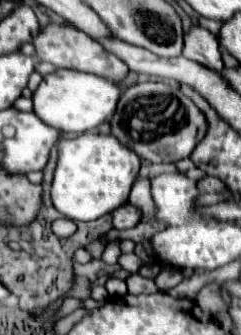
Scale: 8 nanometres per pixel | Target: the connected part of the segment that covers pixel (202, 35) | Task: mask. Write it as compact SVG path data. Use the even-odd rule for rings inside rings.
M191 26L191 30L185 34L187 42L183 48L183 56L189 60L195 60L211 70L223 70L223 60L219 52L217 36L213 36L209 30L201 26Z

